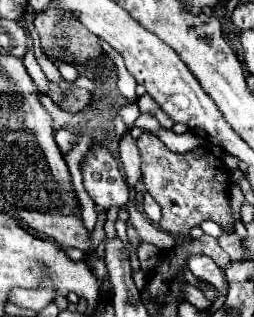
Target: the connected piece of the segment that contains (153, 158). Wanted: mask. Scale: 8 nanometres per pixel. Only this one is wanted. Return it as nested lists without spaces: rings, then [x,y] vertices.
[[[144,131],[138,137],[136,145],[142,159],[142,181],[146,185],[146,191],[162,207],[162,219],[158,223],[160,229],[182,239],[190,239],[192,227],[198,227],[202,221],[212,219],[224,231],[234,233],[234,219],[230,215],[232,171],[224,165],[220,157],[204,147],[194,147],[192,151],[182,155],[172,153],[150,131]]]

